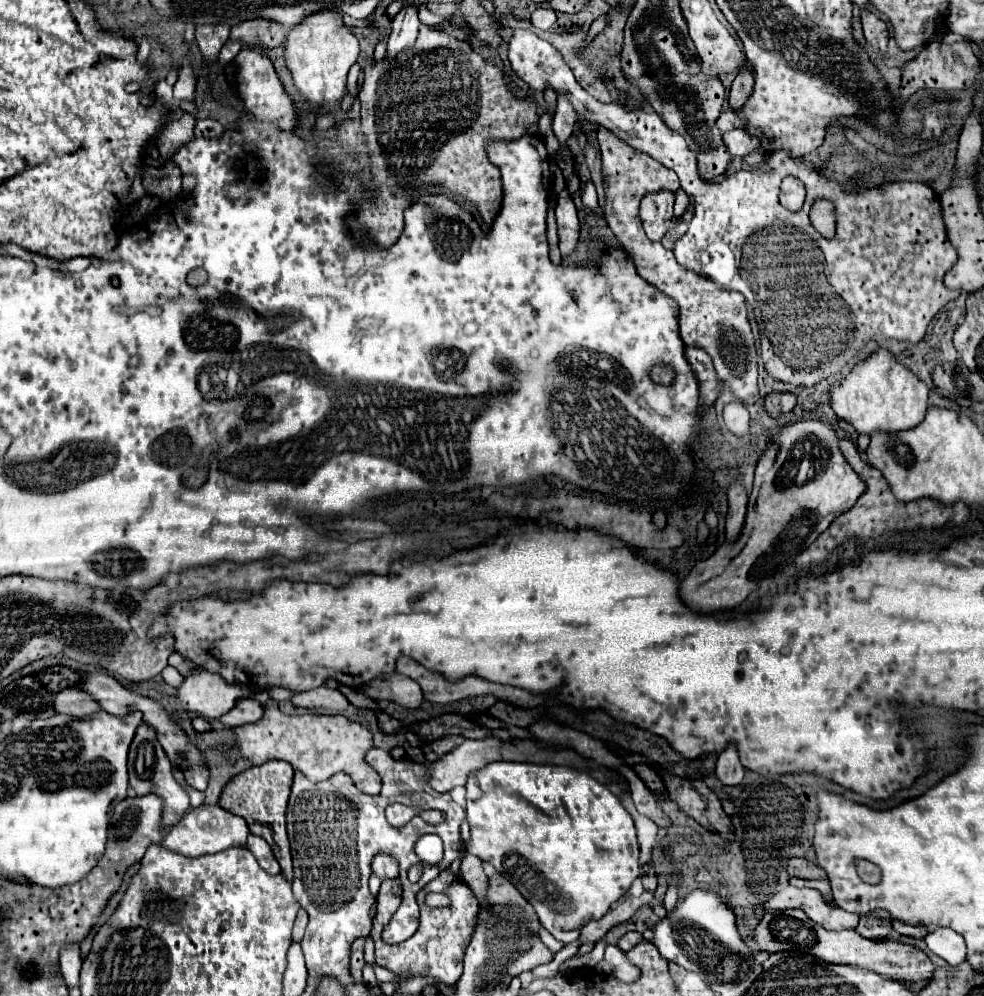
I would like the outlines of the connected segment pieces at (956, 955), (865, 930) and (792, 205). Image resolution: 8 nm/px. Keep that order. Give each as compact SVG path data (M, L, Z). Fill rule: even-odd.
M937 928L925 936L931 952L947 960L951 966L959 966L965 958L965 940L951 928Z
M863 915L860 916L859 924L855 931L863 938L887 938L891 934L891 922Z
M793 176L783 179L780 187L779 200L783 207L792 212L799 211L806 199L806 189L803 183Z

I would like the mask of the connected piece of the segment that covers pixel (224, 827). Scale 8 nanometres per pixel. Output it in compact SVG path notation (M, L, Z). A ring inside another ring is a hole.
M199 806L189 810L161 840L163 848L169 848L173 852L179 852L189 858L199 858L207 854L217 854L221 850L227 850L231 846L245 846L249 836L249 828L241 816L235 816L221 806Z

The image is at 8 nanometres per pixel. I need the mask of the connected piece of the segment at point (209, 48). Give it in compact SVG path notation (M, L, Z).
M217 24L217 26L199 26L195 32L197 46L205 58L205 62L211 66L217 60L219 50L229 40L229 26Z

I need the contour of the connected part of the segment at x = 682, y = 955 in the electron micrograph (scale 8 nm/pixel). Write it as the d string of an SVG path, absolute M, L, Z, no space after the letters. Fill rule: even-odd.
M693 890L691 894L687 894L687 898L679 902L673 912L669 912L663 920L659 920L659 924L653 926L653 932L653 944L659 948L665 960L677 962L683 968L695 972L723 974L723 950L727 950L735 958L741 958L741 954L751 954L751 950L743 944L739 932L735 930L735 914L731 912L731 908L725 902L721 902L721 898L715 892L707 890Z

